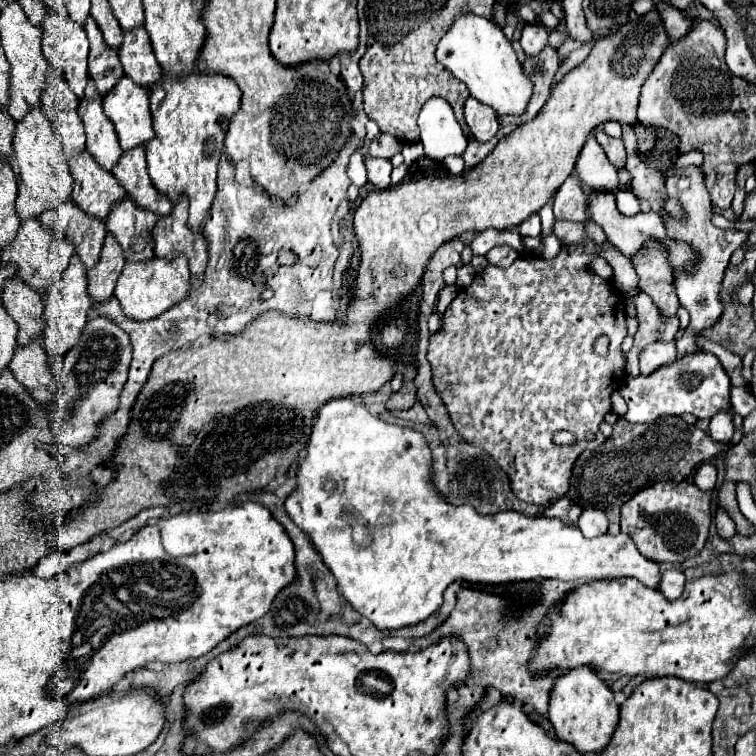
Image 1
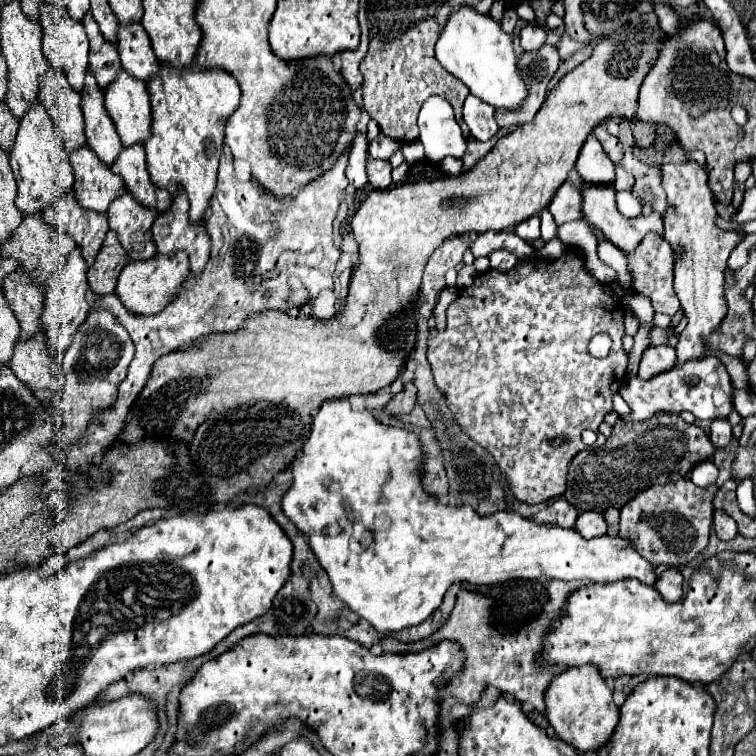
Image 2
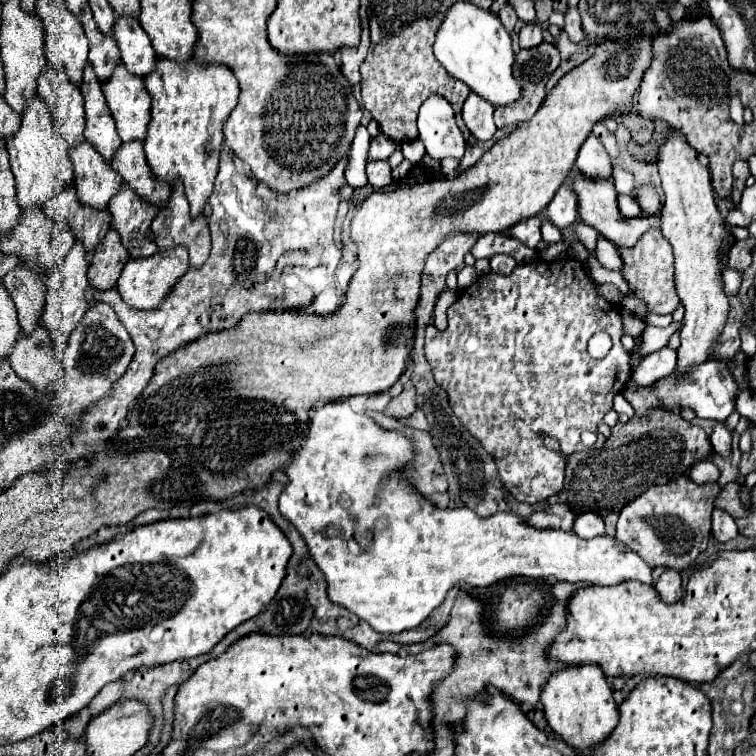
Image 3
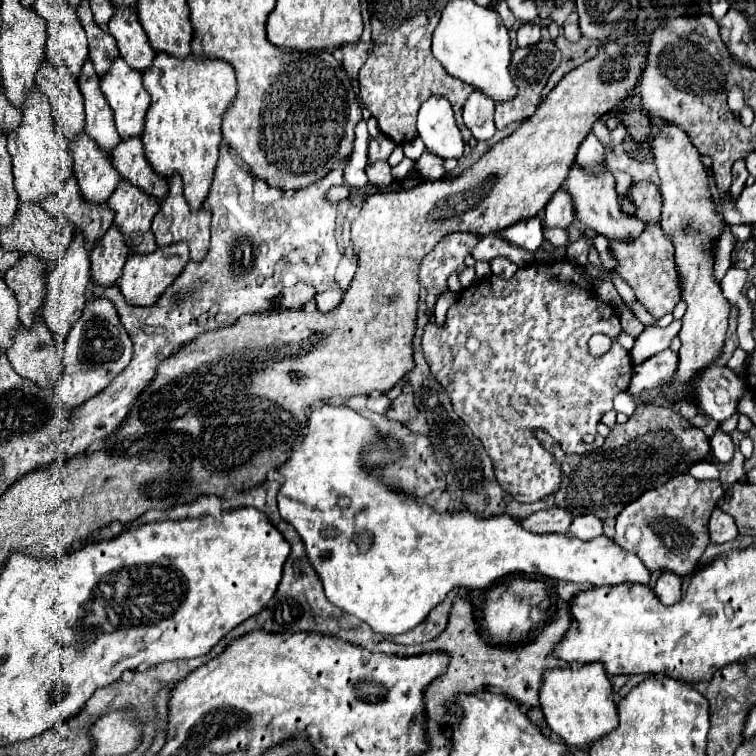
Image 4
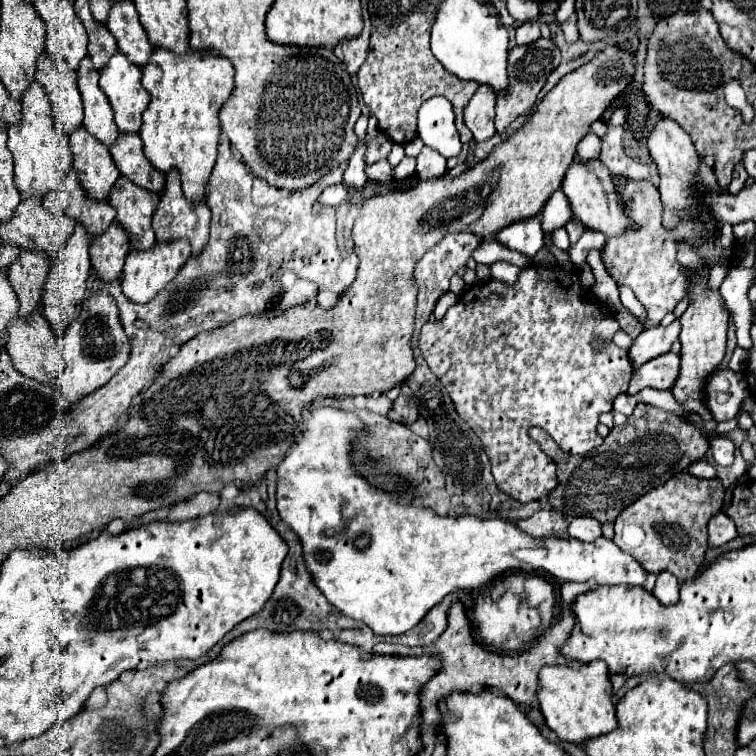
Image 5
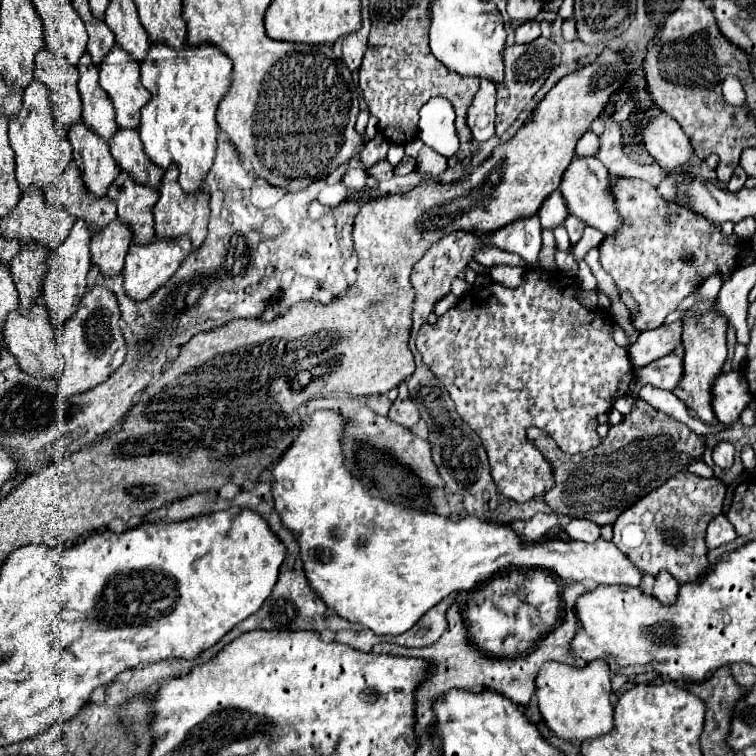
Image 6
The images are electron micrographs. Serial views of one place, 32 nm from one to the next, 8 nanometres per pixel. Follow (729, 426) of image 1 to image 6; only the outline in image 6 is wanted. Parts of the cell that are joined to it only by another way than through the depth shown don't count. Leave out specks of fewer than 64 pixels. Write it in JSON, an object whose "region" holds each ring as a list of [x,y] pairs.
{"region":[[[720,442],[712,452],[714,464],[720,468],[730,468],[734,462],[734,446],[728,442]]]}

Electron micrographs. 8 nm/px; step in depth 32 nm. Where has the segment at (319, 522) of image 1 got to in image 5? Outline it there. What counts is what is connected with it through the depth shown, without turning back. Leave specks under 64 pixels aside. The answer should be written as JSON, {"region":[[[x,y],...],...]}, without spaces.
{"region":[[[320,408],[310,412],[302,438],[288,450],[286,458],[276,468],[276,502],[280,518],[300,538],[304,562],[308,572],[312,574],[314,586],[320,588],[320,592],[332,606],[336,606],[338,612],[352,620],[364,622],[376,634],[404,634],[406,630],[414,628],[432,606],[442,602],[446,594],[456,590],[476,590],[488,584],[492,578],[512,570],[542,570],[550,576],[556,576],[560,582],[594,580],[596,584],[640,586],[646,580],[642,566],[604,536],[590,544],[558,536],[532,538],[508,520],[480,520],[478,516],[450,518],[438,516],[430,508],[416,508],[394,502],[390,496],[380,492],[376,486],[370,486],[350,468],[348,450],[352,446],[354,432],[362,428],[360,424],[362,422],[354,414],[338,408]]]}

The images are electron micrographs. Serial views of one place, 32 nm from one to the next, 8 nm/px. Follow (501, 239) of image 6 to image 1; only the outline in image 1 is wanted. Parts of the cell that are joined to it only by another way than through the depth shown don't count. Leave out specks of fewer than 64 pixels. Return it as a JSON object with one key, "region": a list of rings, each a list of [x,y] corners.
{"region":[[[532,214],[528,220],[524,220],[520,226],[518,226],[518,234],[520,236],[530,236],[530,238],[536,238],[540,236],[540,216],[538,214]]]}

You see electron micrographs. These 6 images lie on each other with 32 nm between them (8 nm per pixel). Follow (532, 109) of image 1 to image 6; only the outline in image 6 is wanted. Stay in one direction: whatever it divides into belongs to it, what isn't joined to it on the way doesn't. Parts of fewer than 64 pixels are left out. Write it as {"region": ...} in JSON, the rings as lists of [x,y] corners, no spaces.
{"region":[[[540,36],[530,44],[512,44],[504,50],[504,84],[496,84],[496,136],[502,136],[522,110],[530,104],[532,96],[540,90],[554,66],[560,64],[560,48]]]}

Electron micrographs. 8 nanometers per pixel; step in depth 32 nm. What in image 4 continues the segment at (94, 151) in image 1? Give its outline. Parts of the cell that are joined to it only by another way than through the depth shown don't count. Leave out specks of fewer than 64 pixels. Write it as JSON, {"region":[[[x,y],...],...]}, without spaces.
{"region":[[[86,60],[78,76],[78,86],[86,108],[84,132],[88,132],[90,138],[94,138],[106,152],[110,152],[120,142],[120,136],[116,132],[116,124],[112,124],[112,108],[108,108],[106,96],[100,92],[98,82],[100,78],[96,76],[92,62]]]}

